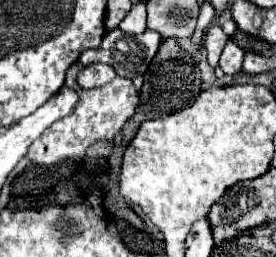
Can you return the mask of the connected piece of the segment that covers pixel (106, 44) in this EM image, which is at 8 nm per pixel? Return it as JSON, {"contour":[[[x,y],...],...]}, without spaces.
{"contour":[[[116,28],[104,36],[100,48],[86,50],[80,56],[80,62],[84,66],[102,62],[112,66],[122,78],[136,78],[148,70],[148,64],[154,58],[160,42],[162,36],[152,30],[146,30],[144,34],[136,36]]]}

